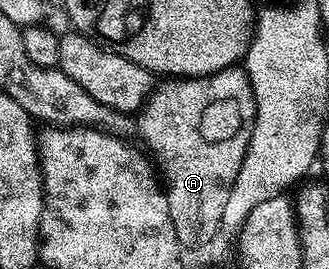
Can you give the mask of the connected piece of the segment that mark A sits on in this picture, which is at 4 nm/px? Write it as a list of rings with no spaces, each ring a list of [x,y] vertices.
[[[238,66],[205,77],[169,82],[163,86],[160,84],[138,112],[138,134],[153,151],[152,158],[164,179],[171,223],[175,223],[175,235],[179,243],[186,250],[197,249],[218,236],[224,204],[227,203],[231,187],[243,165],[243,155],[249,146],[256,105],[249,77],[244,68]]]

